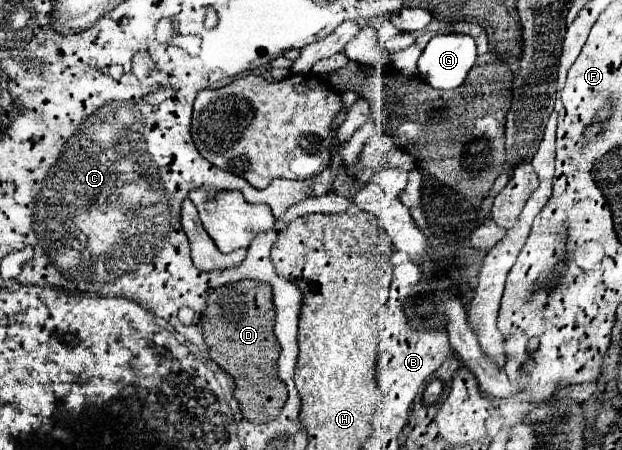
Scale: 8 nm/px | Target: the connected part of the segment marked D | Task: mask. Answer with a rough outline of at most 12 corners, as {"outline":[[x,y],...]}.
{"outline":[[241,281],[207,299],[211,359],[235,379],[251,423],[287,401],[277,379],[269,285]]}

